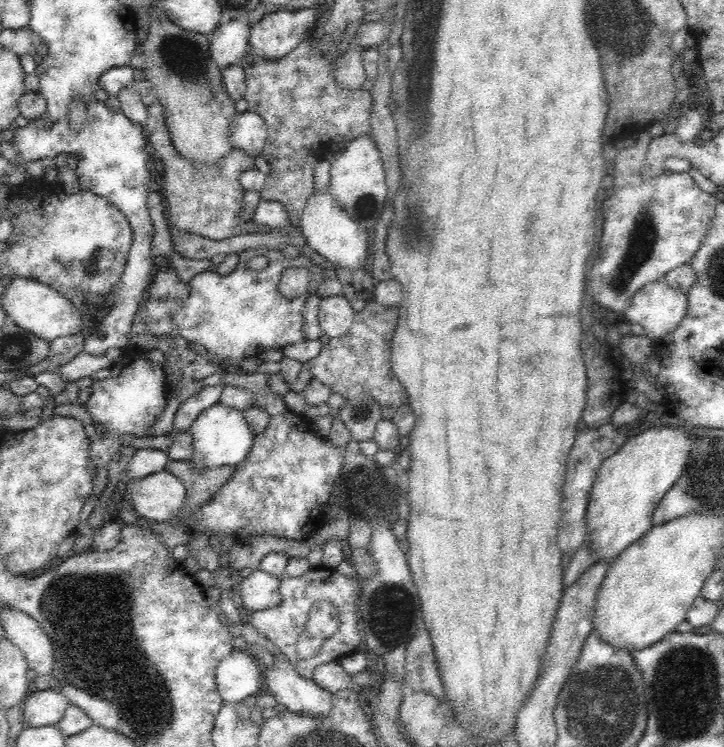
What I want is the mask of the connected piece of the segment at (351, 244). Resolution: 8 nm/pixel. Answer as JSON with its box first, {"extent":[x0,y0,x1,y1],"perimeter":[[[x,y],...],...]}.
{"extent":[298,190,368,270],"perimeter":[[[328,190],[314,192],[304,206],[298,228],[303,233],[305,244],[326,258],[326,265],[358,270],[366,266],[368,260],[368,234],[366,229],[352,220],[341,206],[336,204]]]}

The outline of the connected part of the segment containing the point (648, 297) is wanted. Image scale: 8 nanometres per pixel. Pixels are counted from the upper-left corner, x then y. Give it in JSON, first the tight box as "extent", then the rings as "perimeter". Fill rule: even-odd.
{"extent":[623,279,688,341],"perimeter":[[[666,279],[659,280],[647,284],[644,288],[640,288],[634,298],[630,308],[623,315],[628,319],[628,324],[639,324],[644,327],[646,336],[654,338],[654,341],[670,335],[682,323],[682,320],[687,316],[688,294],[680,291],[680,289],[672,288]]]}

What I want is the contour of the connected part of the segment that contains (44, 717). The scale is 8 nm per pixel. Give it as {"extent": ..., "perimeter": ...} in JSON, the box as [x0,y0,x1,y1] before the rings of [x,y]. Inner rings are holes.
{"extent":[22,688,68,728],"perimeter":[[[58,688],[32,689],[22,700],[23,724],[32,728],[57,724],[68,703]]]}

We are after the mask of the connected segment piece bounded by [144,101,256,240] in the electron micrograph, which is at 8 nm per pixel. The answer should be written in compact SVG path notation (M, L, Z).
M158 101L147 107L144 134L148 134L152 149L164 163L163 200L168 204L167 217L172 226L185 233L194 233L210 240L226 240L232 236L247 234L244 228L252 225L253 214L244 212L242 200L245 190L239 180L242 172L256 167L255 157L248 156L246 151L232 149L230 153L212 164L186 159L176 151L170 140L163 108Z

